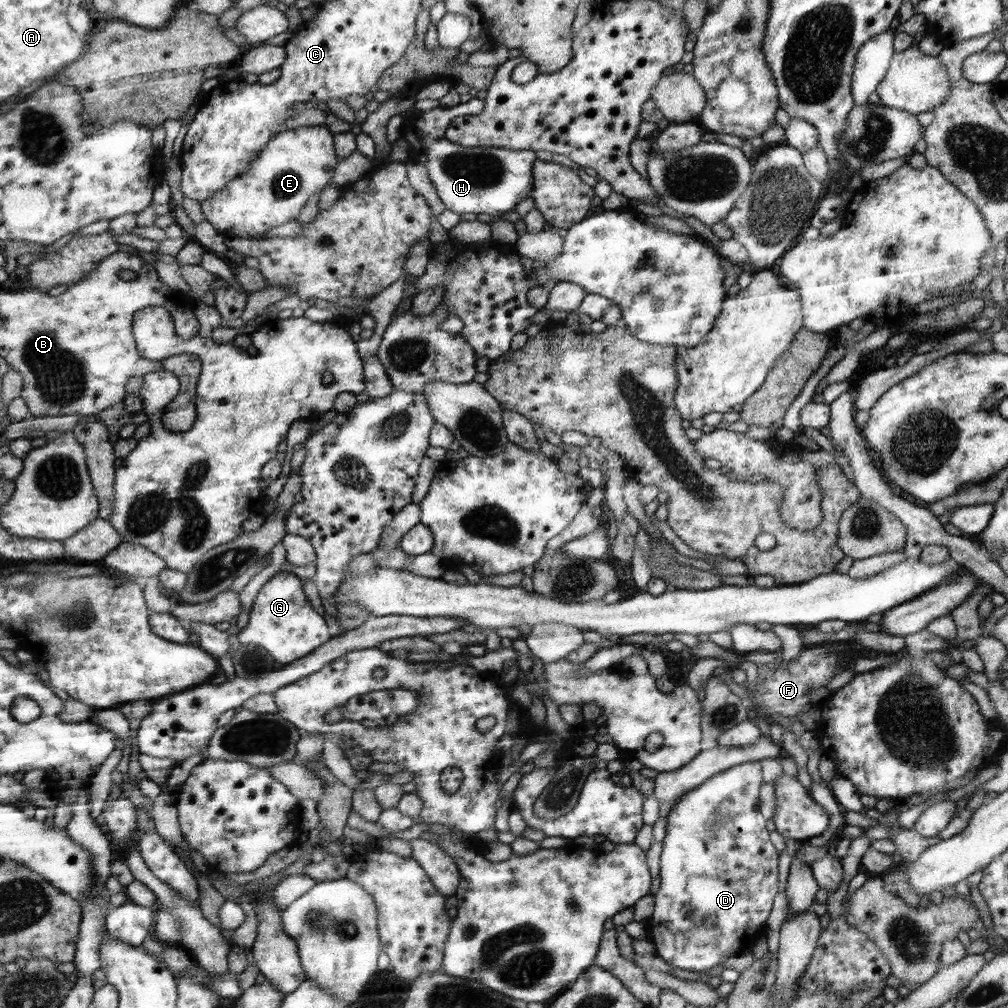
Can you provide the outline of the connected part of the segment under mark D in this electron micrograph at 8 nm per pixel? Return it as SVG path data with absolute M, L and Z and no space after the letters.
M760 760L739 764L688 791L667 814L659 862L660 889L653 894L655 907L646 922L657 955L669 965L706 972L760 940L760 930L764 928L774 896L778 894L778 850L768 840L770 836L764 828L766 818L758 808L760 784Z

